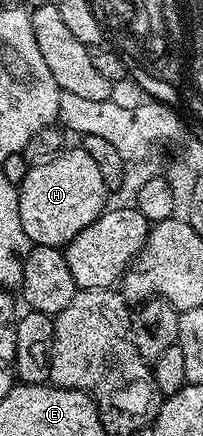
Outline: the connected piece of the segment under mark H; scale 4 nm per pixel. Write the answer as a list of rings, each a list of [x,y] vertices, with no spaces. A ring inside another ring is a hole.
[[[82,147],[64,148],[62,152],[50,157],[48,161],[30,166],[23,181],[18,182],[17,188],[21,227],[25,227],[25,235],[31,245],[44,245],[54,249],[67,246],[75,236],[85,231],[85,227],[89,227],[89,223],[93,223],[93,219],[99,217],[108,204],[107,184],[101,179],[101,171],[97,168],[97,163],[93,163],[92,157]]]

